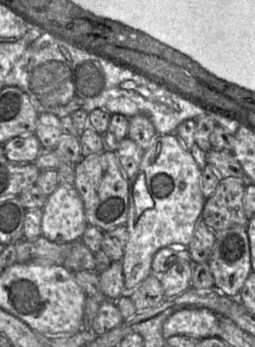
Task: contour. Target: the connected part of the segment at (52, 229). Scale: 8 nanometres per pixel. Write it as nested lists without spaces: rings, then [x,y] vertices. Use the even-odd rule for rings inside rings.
[[[58,186],[42,209],[41,236],[54,243],[81,240],[88,223],[83,200],[74,186]]]

